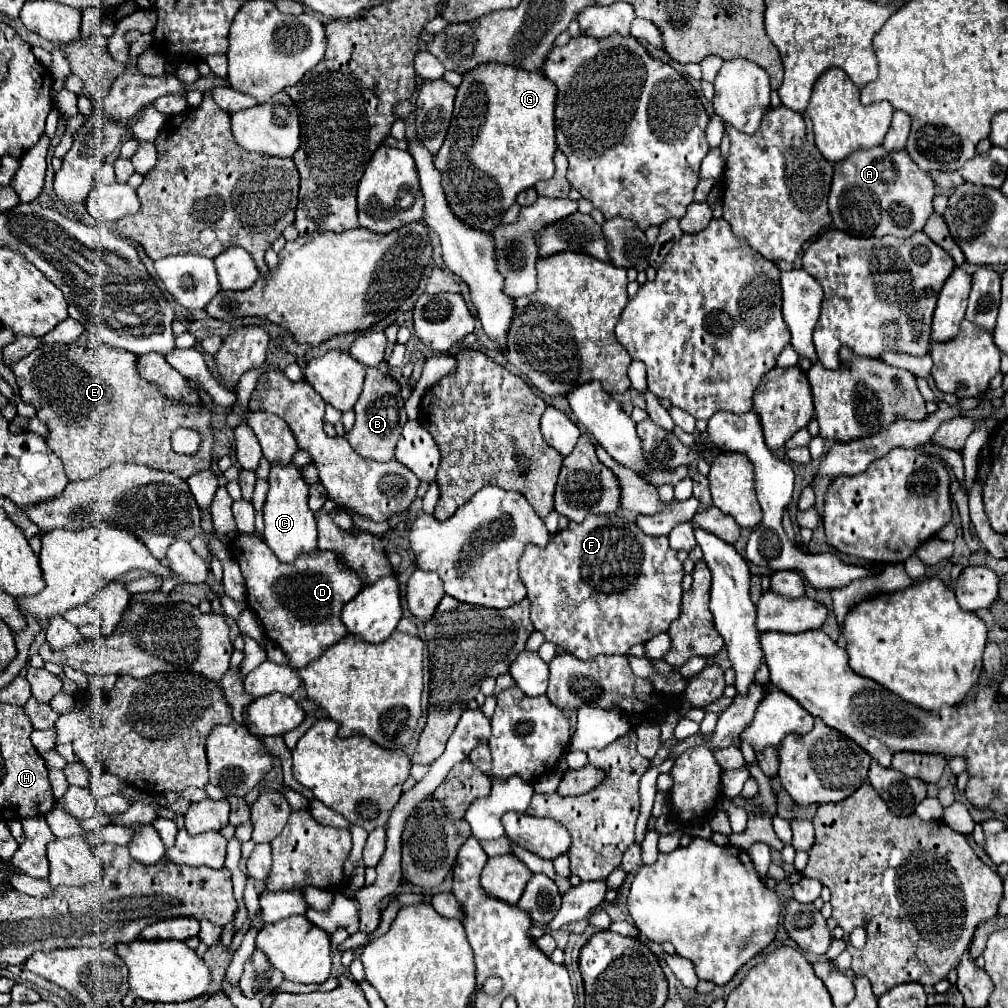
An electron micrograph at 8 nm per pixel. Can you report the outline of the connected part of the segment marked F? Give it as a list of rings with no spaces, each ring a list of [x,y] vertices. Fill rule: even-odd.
[[[590,514],[584,522],[570,522],[566,530],[550,538],[546,548],[528,544],[520,560],[520,578],[528,588],[534,630],[580,660],[590,660],[600,654],[626,656],[634,644],[648,642],[656,634],[666,632],[672,620],[680,616],[684,570],[676,552],[668,546],[668,538],[646,536],[634,522],[616,514]]]

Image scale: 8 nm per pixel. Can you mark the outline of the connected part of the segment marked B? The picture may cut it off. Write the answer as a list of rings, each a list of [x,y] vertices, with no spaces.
[[[368,368],[364,390],[362,390],[362,394],[354,406],[354,412],[356,412],[354,428],[346,434],[346,440],[350,442],[350,446],[362,458],[380,460],[380,462],[392,460],[398,436],[402,432],[402,426],[408,420],[406,410],[404,410],[404,400],[400,396],[400,386],[386,380],[376,368]]]

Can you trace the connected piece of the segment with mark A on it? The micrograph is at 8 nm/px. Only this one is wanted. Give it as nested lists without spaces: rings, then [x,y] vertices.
[[[882,146],[874,150],[860,150],[834,164],[834,178],[830,188],[830,214],[834,228],[850,236],[898,236],[906,238],[922,230],[930,218],[932,198],[936,192],[934,180],[922,172],[906,150],[886,152]]]

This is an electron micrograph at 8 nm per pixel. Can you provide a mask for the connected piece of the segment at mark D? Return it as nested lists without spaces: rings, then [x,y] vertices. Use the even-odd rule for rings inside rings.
[[[258,532],[238,534],[230,550],[246,580],[248,608],[262,620],[266,636],[290,656],[292,666],[308,666],[346,636],[346,628],[342,628],[338,616],[344,604],[358,594],[362,584],[358,584],[356,572],[342,572],[330,552],[316,552],[314,556],[302,556],[302,560],[294,564],[282,564]]]

